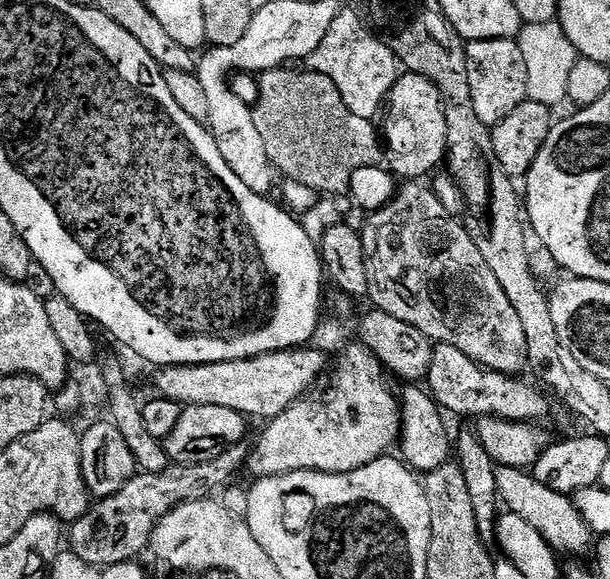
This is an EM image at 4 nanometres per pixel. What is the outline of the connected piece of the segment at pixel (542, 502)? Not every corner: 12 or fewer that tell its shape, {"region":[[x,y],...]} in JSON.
{"region":[[495,470],[502,508],[560,555],[593,549],[574,500],[528,470]]}

